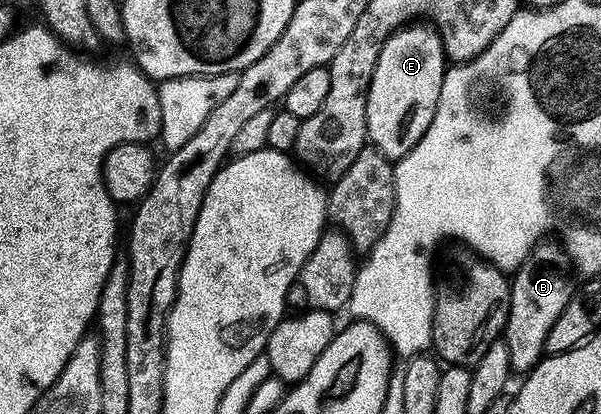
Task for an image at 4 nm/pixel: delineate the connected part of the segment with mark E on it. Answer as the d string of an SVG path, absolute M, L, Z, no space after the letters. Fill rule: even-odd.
M409 24L395 30L382 44L366 100L368 142L390 160L399 160L422 140L442 92L446 55L440 34L428 24Z

